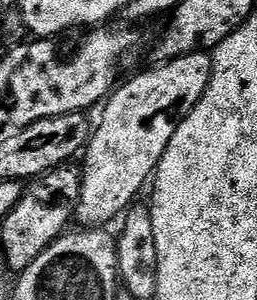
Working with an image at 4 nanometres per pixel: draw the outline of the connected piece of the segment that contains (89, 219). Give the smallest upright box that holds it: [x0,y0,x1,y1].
[75,52,212,226]

